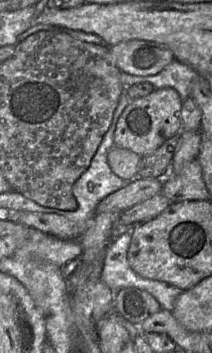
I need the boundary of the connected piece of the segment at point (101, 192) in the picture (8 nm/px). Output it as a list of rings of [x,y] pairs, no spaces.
[[[124,90],[120,96],[118,105],[114,111],[113,119],[108,131],[105,133],[103,140],[101,141],[95,155],[93,156],[91,163],[87,170],[75,181],[72,186],[72,193],[77,201],[77,208],[73,211],[59,210],[56,208],[47,207],[46,212],[55,212],[64,216],[72,222],[79,224],[80,226],[86,227],[96,215],[96,206],[98,203],[108,196],[109,194],[125,187],[130,181],[124,180],[118,177],[110,168],[108,164],[108,152],[114,146],[114,132],[118,122],[118,119],[129,103],[129,98],[126,91]]]

